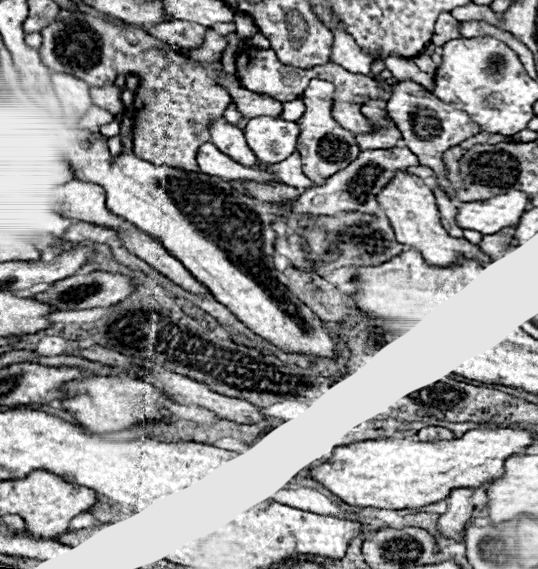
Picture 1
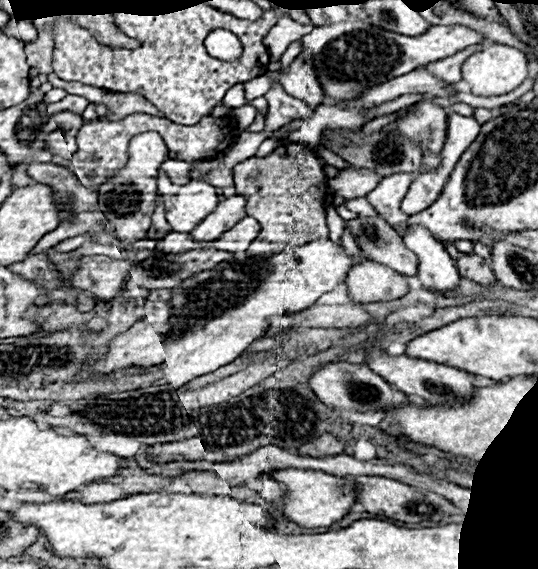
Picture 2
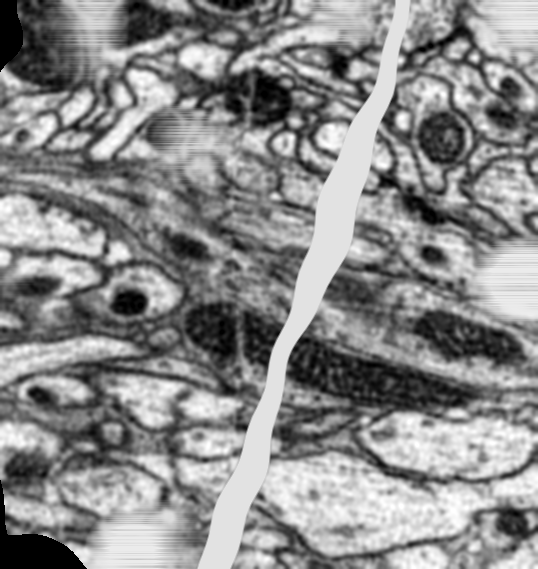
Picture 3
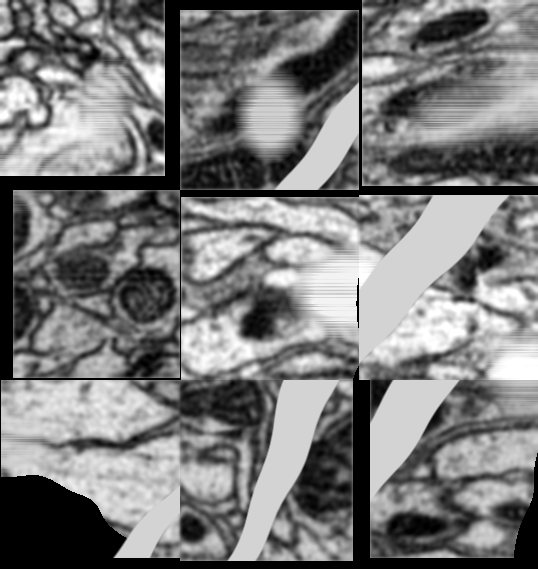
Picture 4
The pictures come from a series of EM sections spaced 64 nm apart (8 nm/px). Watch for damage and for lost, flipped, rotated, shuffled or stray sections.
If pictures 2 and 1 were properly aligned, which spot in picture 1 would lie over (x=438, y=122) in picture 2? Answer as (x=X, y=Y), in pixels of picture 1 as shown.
(x=32, y=7)

